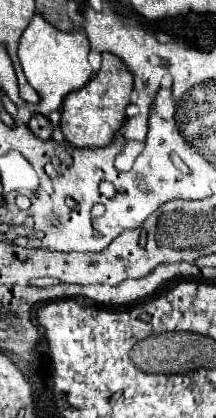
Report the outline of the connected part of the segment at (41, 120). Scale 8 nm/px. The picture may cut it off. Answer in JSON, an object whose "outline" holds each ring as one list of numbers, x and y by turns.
{"outline":[[33,115,31,121,29,121,29,129,33,131,33,135,37,135,43,141,49,141,51,133,53,133,51,121,47,117,43,117,43,115]]}

